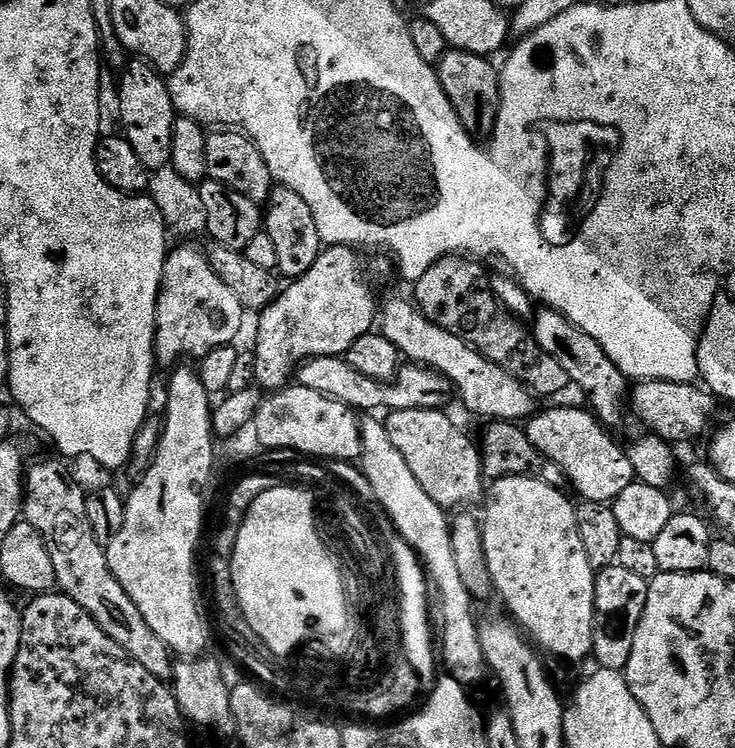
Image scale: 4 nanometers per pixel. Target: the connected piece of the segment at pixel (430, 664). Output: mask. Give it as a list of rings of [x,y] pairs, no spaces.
[[[383,514],[379,515],[378,518],[379,518],[378,526],[376,525],[376,528],[377,528],[377,531],[379,532],[379,535],[385,540],[386,548],[389,553],[389,557],[391,558],[391,561],[392,561],[392,564],[394,567],[394,571],[395,571],[396,577],[397,577],[397,587],[398,587],[398,592],[399,592],[400,601],[401,601],[401,603],[400,603],[400,630],[401,630],[401,636],[403,638],[403,646],[407,652],[407,657],[410,659],[411,665],[414,666],[415,672],[417,674],[419,674],[419,680],[420,680],[421,687],[425,691],[432,692],[432,691],[435,691],[438,686],[438,671],[436,672],[436,660],[434,658],[434,652],[432,650],[432,636],[433,636],[433,640],[434,640],[434,634],[433,634],[433,632],[431,634],[430,626],[428,624],[428,606],[426,604],[426,586],[428,587],[428,580],[426,577],[426,573],[423,569],[423,565],[420,563],[419,556],[416,554],[415,551],[413,551],[412,547],[408,543],[406,543],[406,541],[404,539],[402,539],[402,537],[400,535],[398,535],[398,533],[396,532],[396,528],[393,526],[391,520],[389,520],[389,518]]]

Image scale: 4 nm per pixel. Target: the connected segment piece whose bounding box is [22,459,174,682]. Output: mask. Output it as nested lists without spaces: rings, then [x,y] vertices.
[[[40,460],[33,468],[31,465],[27,469],[22,509],[23,519],[36,527],[50,550],[56,588],[65,596],[74,598],[74,602],[78,602],[82,610],[86,610],[86,614],[90,614],[98,626],[102,626],[102,630],[106,630],[106,634],[110,634],[110,638],[114,638],[114,642],[130,654],[130,658],[134,658],[145,670],[150,670],[154,678],[171,681],[174,663],[172,649],[162,642],[162,638],[158,638],[158,634],[154,634],[154,630],[150,630],[146,618],[142,618],[142,610],[134,606],[134,598],[130,598],[130,594],[122,590],[122,582],[114,578],[105,545],[95,537],[87,517],[86,492],[69,465],[56,460]]]

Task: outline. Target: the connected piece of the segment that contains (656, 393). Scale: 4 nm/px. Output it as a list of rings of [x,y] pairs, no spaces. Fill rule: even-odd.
[[[641,380],[633,383],[630,388],[631,415],[637,416],[648,427],[645,429],[651,435],[660,436],[673,446],[679,446],[683,440],[696,440],[704,431],[707,433],[713,427],[716,404],[718,405],[717,397],[699,383]]]

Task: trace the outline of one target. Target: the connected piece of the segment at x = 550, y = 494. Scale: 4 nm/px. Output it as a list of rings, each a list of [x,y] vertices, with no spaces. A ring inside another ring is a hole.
[[[504,476],[491,481],[482,504],[484,553],[492,587],[495,595],[504,599],[509,612],[507,615],[545,653],[548,651],[560,660],[587,661],[591,657],[594,642],[596,572],[590,566],[590,558],[586,558],[586,550],[582,550],[582,538],[578,538],[576,504],[568,501],[564,494],[561,489],[533,476]]]

